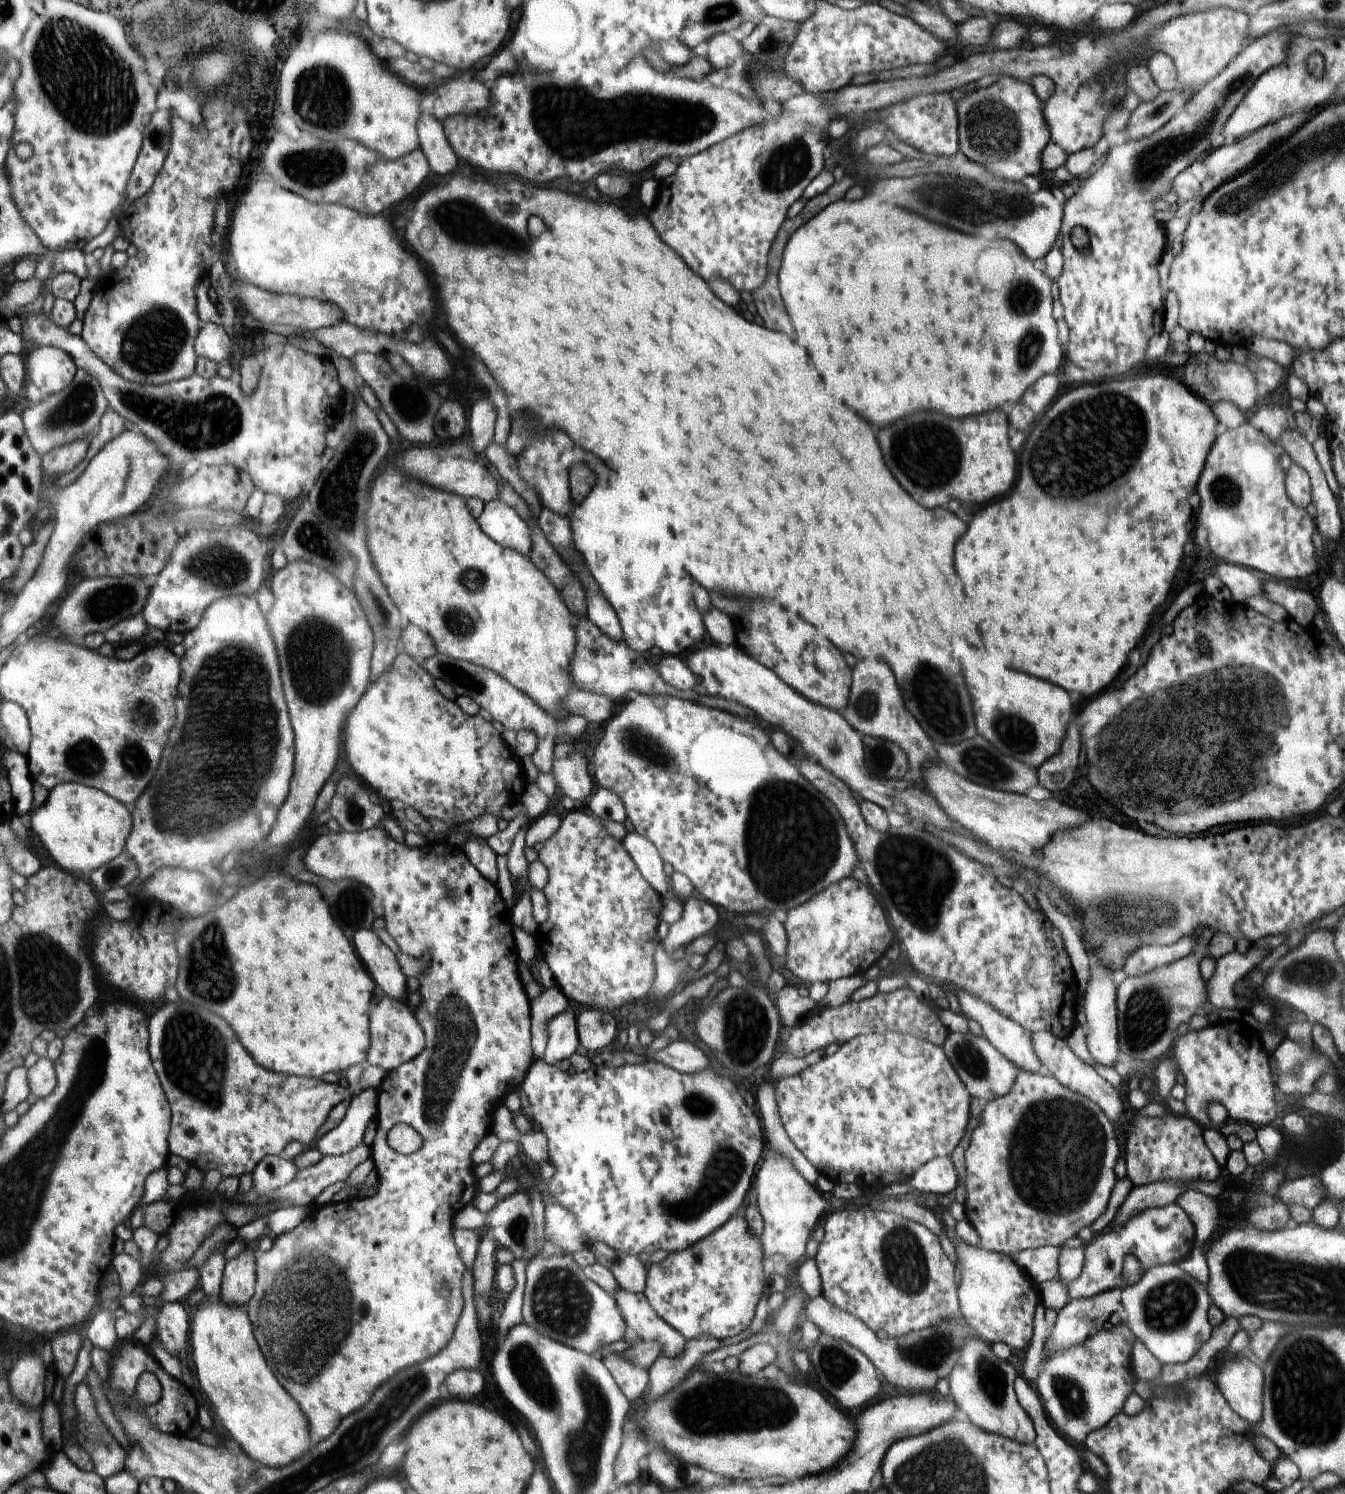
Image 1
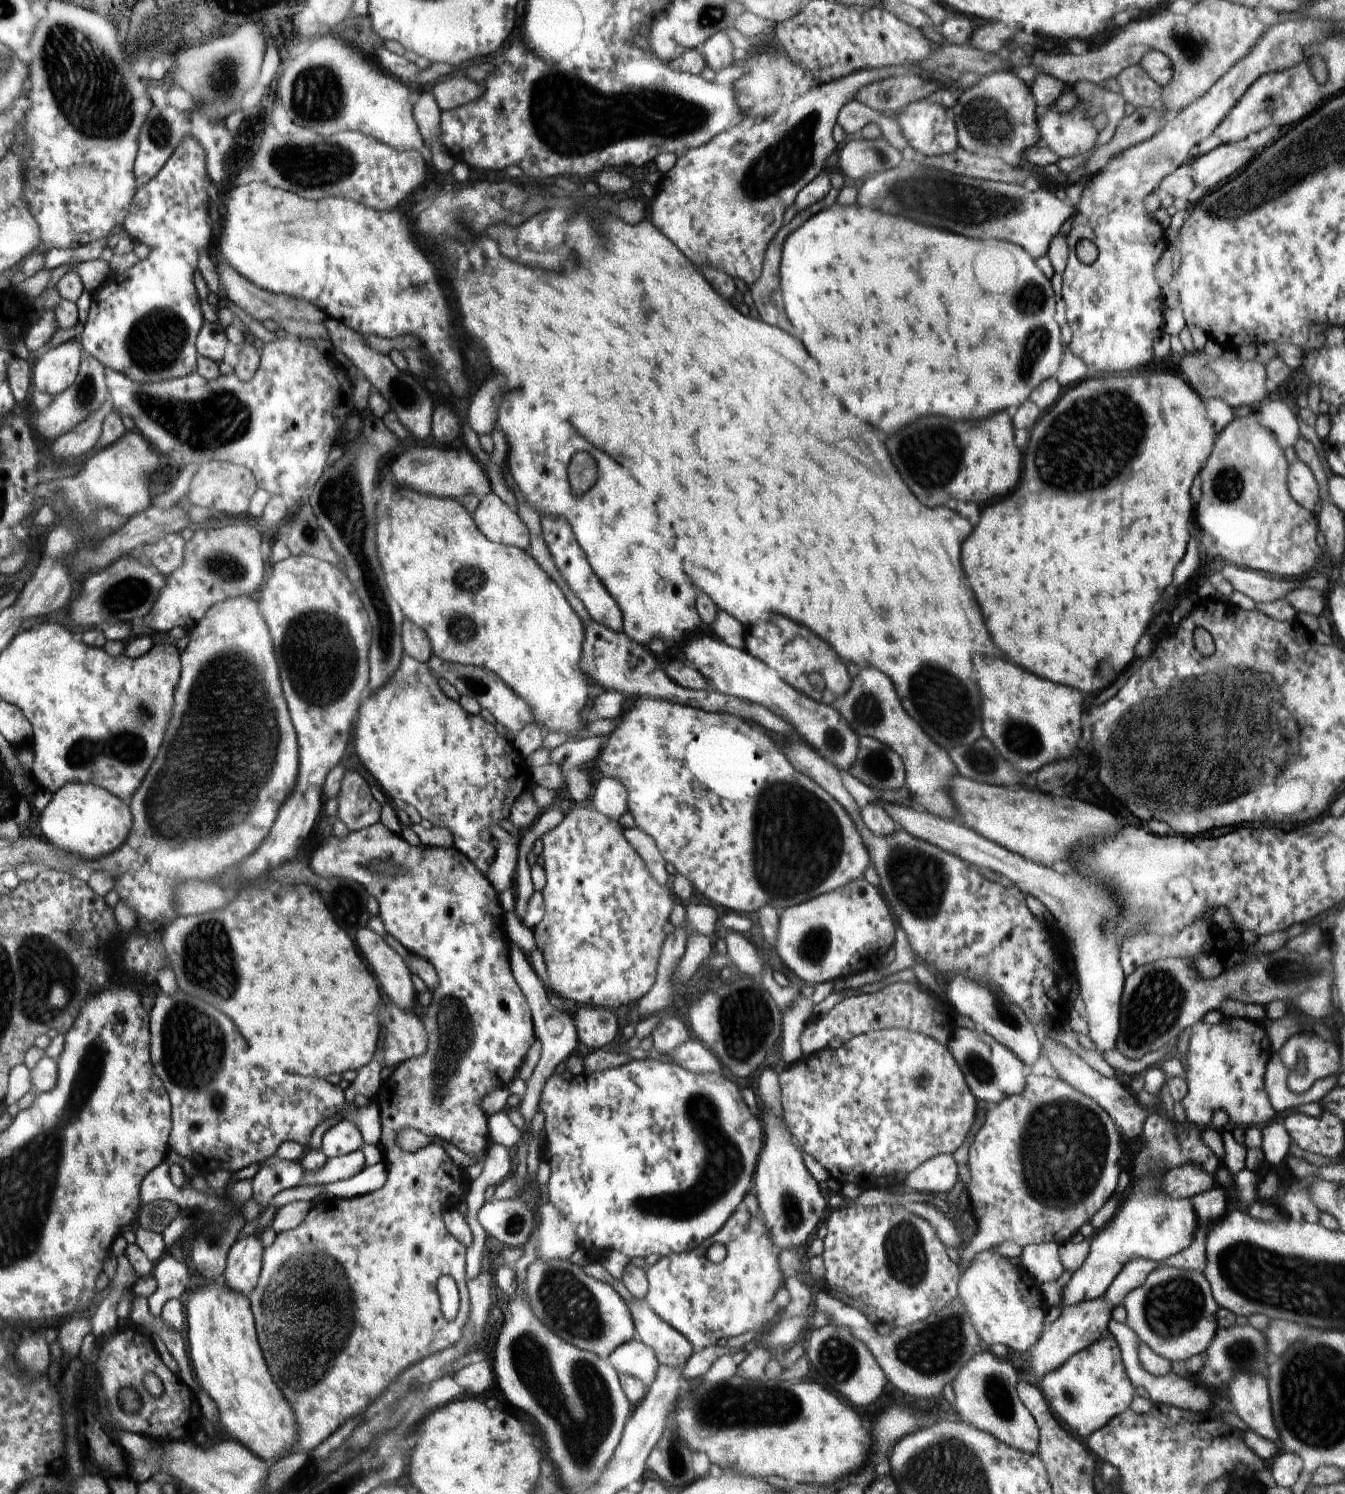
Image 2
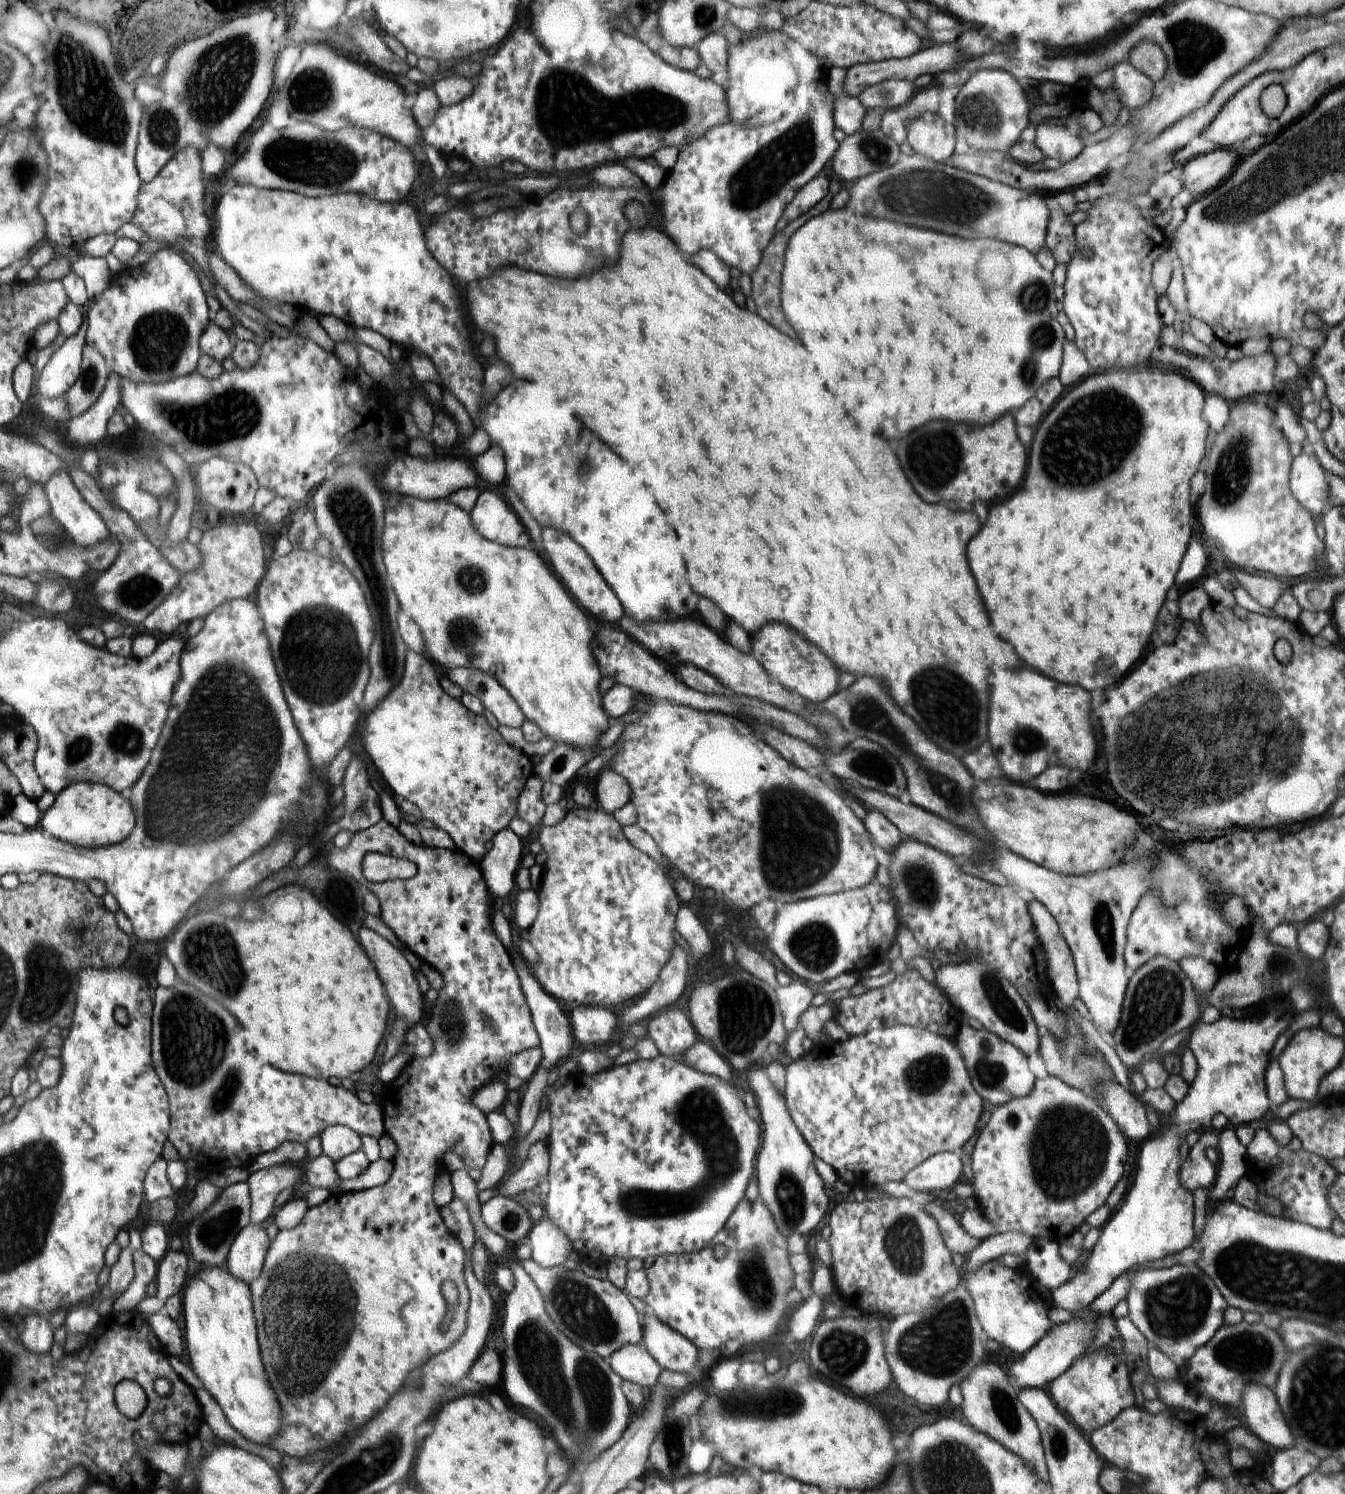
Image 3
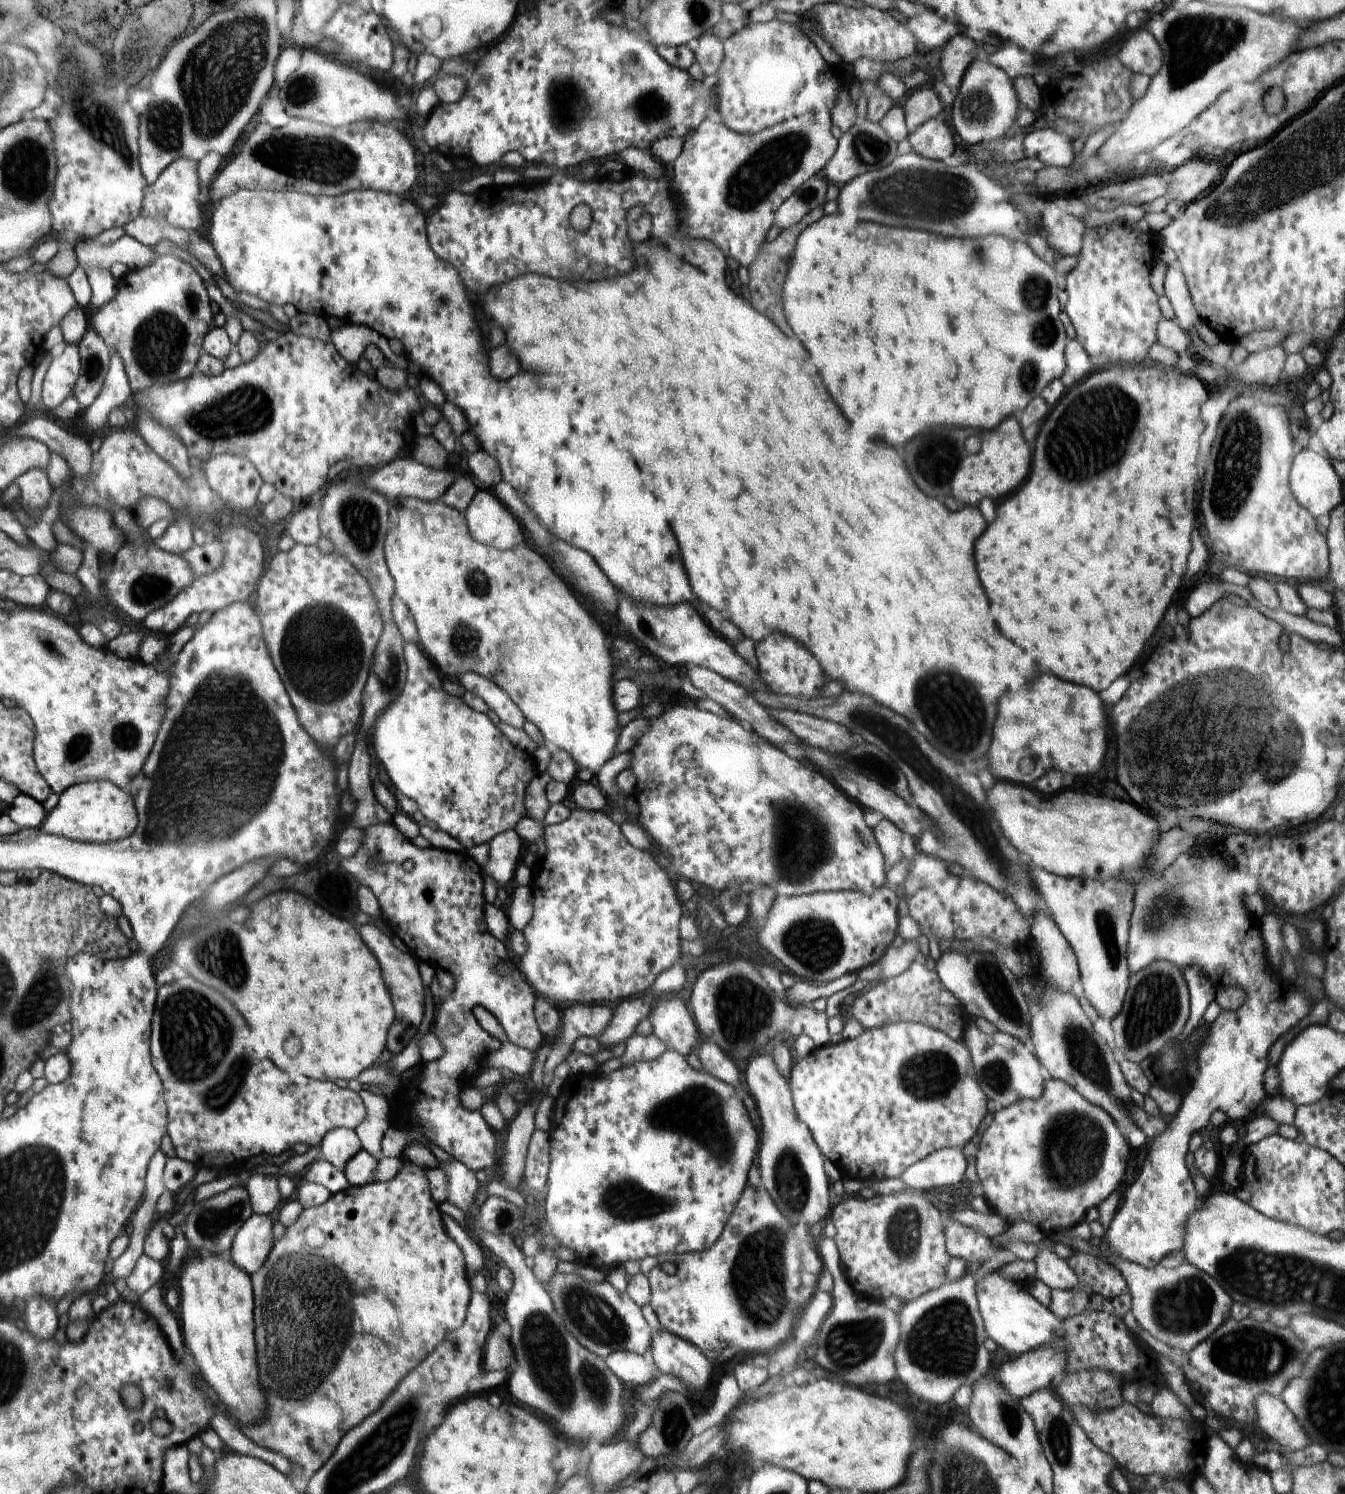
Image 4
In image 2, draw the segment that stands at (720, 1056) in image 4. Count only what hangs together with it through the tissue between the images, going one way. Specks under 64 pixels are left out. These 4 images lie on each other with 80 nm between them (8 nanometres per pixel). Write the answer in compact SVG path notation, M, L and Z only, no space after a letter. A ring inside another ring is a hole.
M688 1039L684 1044L671 1050L672 1063L692 1073L718 1073L720 1064L714 1053L702 1042Z

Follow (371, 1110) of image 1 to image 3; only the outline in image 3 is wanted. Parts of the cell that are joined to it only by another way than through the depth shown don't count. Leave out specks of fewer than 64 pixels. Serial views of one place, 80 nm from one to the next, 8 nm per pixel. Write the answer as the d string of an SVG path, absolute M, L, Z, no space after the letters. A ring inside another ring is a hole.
M330 1125L320 1134L322 1152L337 1163L341 1158L361 1150L361 1136L344 1125Z

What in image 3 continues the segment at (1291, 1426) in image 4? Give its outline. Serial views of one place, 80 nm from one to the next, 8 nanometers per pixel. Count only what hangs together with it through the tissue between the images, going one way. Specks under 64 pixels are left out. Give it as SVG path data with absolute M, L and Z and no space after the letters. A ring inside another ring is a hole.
M1248 1383L1241 1394L1241 1414L1248 1428L1271 1447L1289 1449L1295 1440L1272 1388Z

